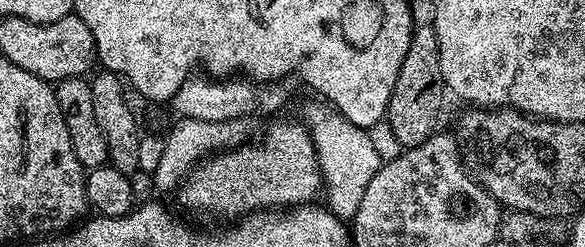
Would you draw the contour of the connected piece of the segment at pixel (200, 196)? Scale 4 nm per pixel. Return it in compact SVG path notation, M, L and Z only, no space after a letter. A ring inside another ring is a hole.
M277 120L265 128L258 140L242 142L235 148L222 150L201 161L180 181L177 200L189 212L205 211L209 216L218 216L221 222L233 222L262 210L288 210L302 204L313 204L317 195L322 195L323 181L317 151L309 130L304 123L293 120Z

